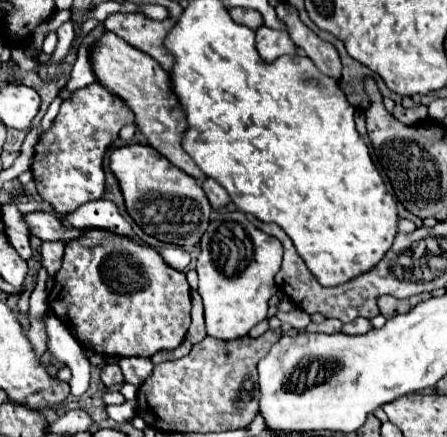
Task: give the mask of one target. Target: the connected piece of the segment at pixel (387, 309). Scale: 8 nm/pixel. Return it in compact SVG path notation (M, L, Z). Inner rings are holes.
M426 292L424 294L418 294L418 296L412 296L408 300L398 300L398 298L392 298L392 296L382 296L382 298L378 298L378 306L380 306L382 316L392 318L396 314L408 312L414 304L418 304L418 302L426 300L426 298L430 298L430 294L426 294Z

